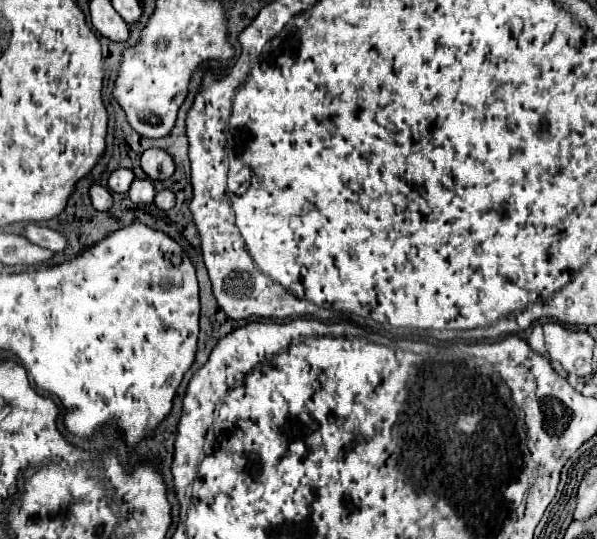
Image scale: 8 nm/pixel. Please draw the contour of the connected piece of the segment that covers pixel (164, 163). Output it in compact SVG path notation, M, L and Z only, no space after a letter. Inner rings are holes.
M151 147L141 155L141 169L149 179L169 179L175 173L175 161L165 149Z

